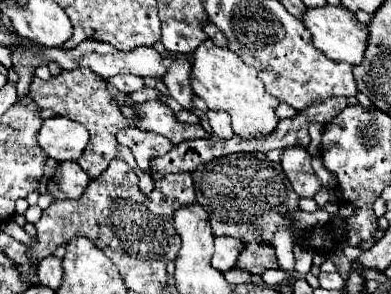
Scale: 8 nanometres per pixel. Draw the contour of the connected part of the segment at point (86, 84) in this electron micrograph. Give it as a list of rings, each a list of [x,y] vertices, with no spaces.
[[[71,69],[71,71],[61,71],[57,77],[51,77],[47,81],[39,79],[39,77],[33,77],[31,85],[29,85],[29,97],[35,101],[35,105],[39,105],[39,109],[51,109],[55,115],[61,115],[61,117],[69,117],[73,121],[79,121],[87,127],[87,131],[91,133],[91,143],[87,145],[87,149],[83,151],[81,159],[77,161],[83,171],[95,179],[99,177],[111,159],[119,157],[123,159],[125,163],[131,163],[131,169],[137,173],[139,177],[139,189],[143,193],[149,193],[153,189],[153,181],[149,177],[149,173],[141,171],[135,163],[135,157],[133,153],[127,153],[125,147],[121,147],[115,139],[115,133],[119,129],[125,129],[129,125],[135,125],[137,119],[133,117],[123,117],[121,109],[117,105],[135,105],[129,95],[121,93],[119,89],[111,87],[107,81],[103,81],[97,73],[91,73],[91,69]]]

